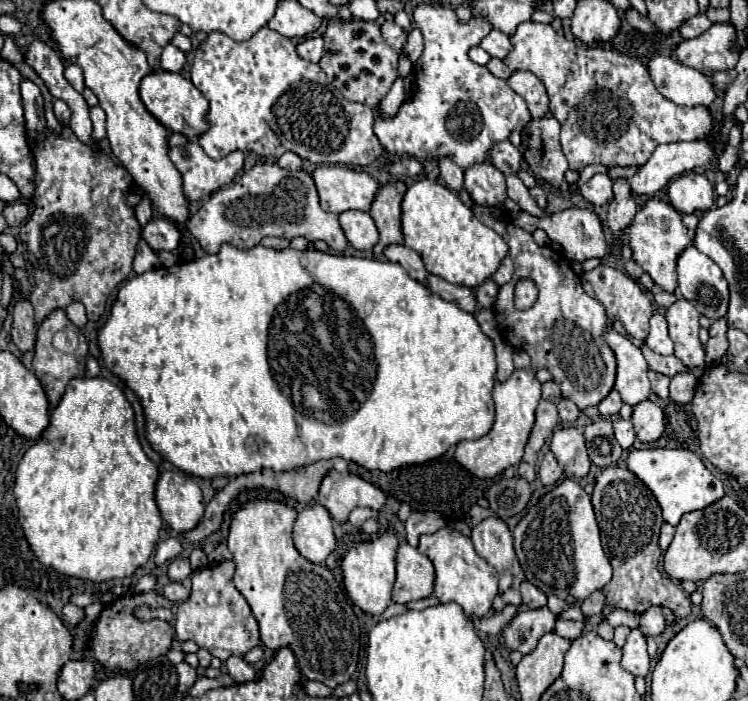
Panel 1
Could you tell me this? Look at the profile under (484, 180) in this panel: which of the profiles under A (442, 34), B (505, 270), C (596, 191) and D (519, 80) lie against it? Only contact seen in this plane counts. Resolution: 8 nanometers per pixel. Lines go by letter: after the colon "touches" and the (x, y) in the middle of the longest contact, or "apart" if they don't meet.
A: touches (476, 164)
B: apart
C: apart
D: apart

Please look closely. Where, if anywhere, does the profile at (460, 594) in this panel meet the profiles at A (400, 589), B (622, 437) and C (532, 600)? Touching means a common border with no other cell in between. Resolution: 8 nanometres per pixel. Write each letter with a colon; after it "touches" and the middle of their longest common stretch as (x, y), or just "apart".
A: touches (432, 564)
B: apart
C: apart

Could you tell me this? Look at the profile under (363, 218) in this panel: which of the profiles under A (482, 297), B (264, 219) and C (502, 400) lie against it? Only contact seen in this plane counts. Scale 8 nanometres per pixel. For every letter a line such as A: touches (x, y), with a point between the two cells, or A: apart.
A: apart
B: touches (342, 229)
C: apart

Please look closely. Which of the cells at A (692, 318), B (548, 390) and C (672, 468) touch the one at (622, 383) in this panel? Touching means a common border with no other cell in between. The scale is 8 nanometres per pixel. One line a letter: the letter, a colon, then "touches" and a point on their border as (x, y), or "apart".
A: apart
B: apart
C: apart

